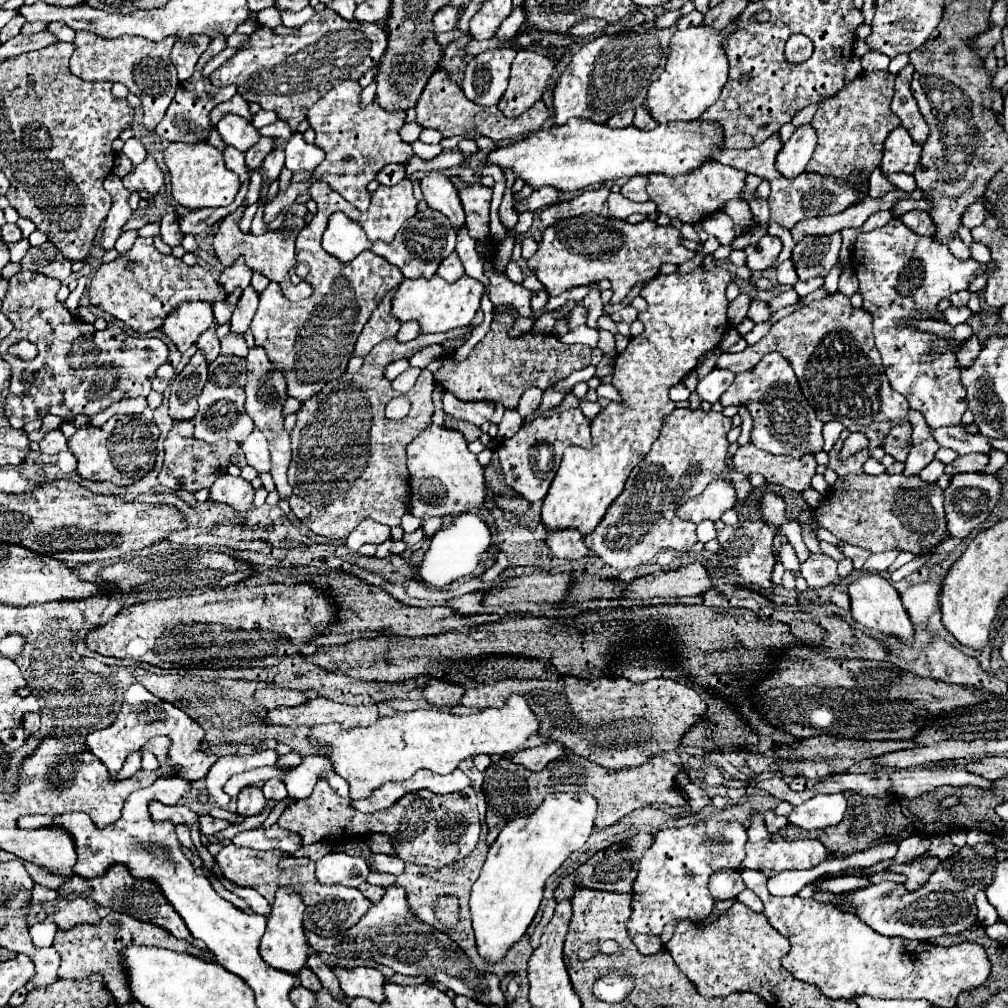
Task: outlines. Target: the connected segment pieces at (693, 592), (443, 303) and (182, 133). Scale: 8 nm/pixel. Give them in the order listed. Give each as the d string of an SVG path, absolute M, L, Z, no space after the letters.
M691 562L677 570L643 576L627 586L625 598L653 598L653 596L697 596L713 586L709 570L701 562Z
M437 274L429 280L427 278L409 278L409 280L405 278L393 296L391 312L401 322L417 320L423 332L447 332L453 328L467 326L473 320L475 312L479 310L483 292L485 292L485 286L467 274L463 274L461 280L451 282L451 284L439 278Z
M221 36L221 38L215 38L209 46L209 50L203 52L203 56L199 58L197 62L197 68L195 68L195 74L181 82L179 88L177 88L177 94L173 98L173 102L169 104L169 110L165 112L165 118L157 124L157 134L169 142L187 142L187 144L193 144L193 142L203 142L209 134L209 130L213 128L211 122L209 122L209 112L211 108L215 108L219 102L225 102L225 100L231 100L235 94L237 94L237 86L223 86L223 88L217 88L209 82L209 78L205 78L201 74L203 66L215 58L219 52L223 52L227 46L227 36Z

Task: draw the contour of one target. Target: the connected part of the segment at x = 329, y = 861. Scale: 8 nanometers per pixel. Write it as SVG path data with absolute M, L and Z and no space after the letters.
M329 852L321 860L317 860L317 880L321 884L343 884L349 888L357 888L369 876L369 866L363 858Z

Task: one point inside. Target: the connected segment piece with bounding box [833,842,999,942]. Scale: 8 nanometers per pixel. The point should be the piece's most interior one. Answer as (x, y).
(945, 904)

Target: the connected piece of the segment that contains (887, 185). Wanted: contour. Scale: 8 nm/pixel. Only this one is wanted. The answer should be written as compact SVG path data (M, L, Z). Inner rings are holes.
M877 168L877 170L871 172L871 176L869 176L869 196L879 198L879 196L883 196L885 192L889 192L889 190L893 190L893 188L895 188L895 186L883 176L881 168Z

